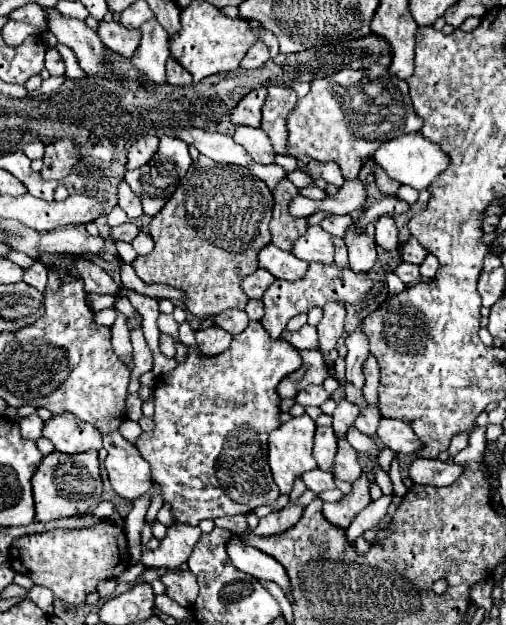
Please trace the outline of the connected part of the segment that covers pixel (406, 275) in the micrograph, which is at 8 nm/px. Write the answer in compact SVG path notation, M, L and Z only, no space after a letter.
M402 262L402 264L394 270L394 274L396 274L406 286L414 286L414 284L420 280L420 272L418 272L418 266L416 266L416 264L406 264L406 262Z

